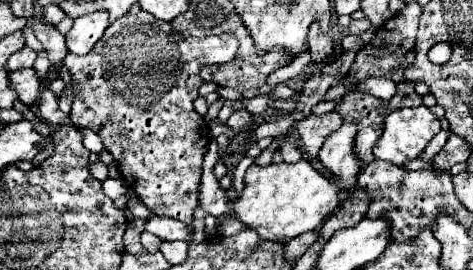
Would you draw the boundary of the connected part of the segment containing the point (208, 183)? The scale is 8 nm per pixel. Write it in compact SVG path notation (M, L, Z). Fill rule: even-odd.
M212 139L209 142L203 163L203 177L201 177L201 185L199 185L199 203L203 205L203 209L213 215L213 217L223 217L227 213L231 213L231 197L229 193L219 185L217 177L213 175L213 165L218 161L219 146Z

